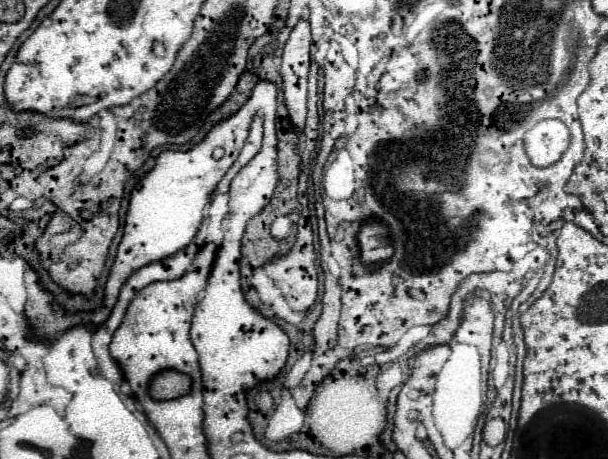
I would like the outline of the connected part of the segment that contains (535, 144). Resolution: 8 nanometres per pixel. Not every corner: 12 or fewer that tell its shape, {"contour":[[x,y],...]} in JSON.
{"contour":[[557,118],[525,134],[533,166],[555,164],[569,146],[569,128]]}

